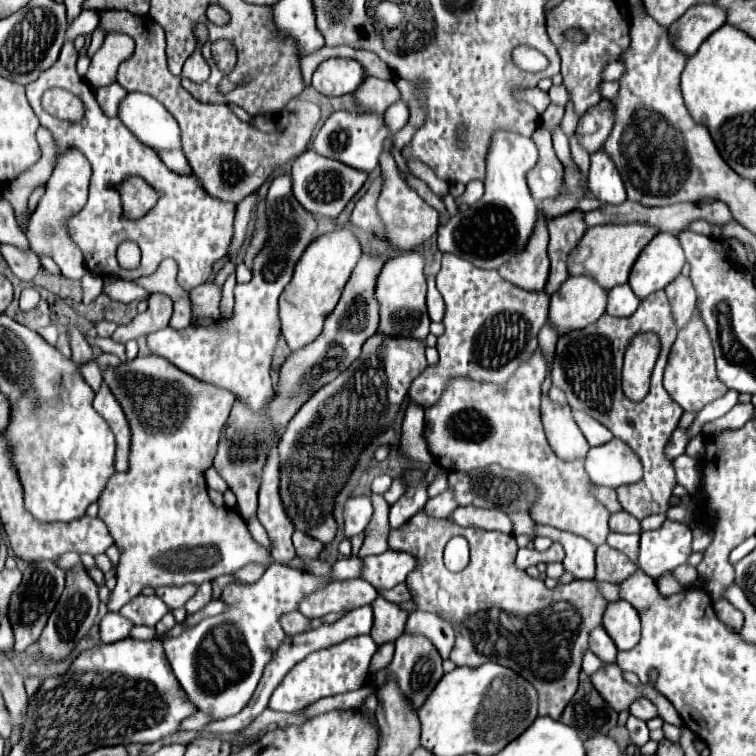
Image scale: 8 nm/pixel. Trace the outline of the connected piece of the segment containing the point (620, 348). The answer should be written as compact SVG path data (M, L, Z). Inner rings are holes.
M658 290L644 298L640 308L628 318L614 318L610 314L604 314L596 324L562 334L558 338L552 360L552 384L566 394L570 408L582 410L588 416L602 422L616 438L626 442L638 454L644 466L642 480L630 486L620 486L616 490L620 506L638 520L650 514L666 514L666 510L670 508L668 500L672 496L672 488L676 486L674 468L672 462L664 456L664 446L668 444L670 434L674 432L684 410L670 398L670 394L662 386L664 366L674 340L676 328L672 326L670 304L666 292ZM638 332L656 332L662 342L662 350L660 360L654 366L650 394L646 394L642 402L632 402L622 392L622 356L626 350L626 342Z

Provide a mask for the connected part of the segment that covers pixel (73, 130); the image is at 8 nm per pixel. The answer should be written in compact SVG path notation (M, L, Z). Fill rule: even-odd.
M66 42L62 46L62 52L56 64L44 70L38 80L26 86L26 96L30 106L40 118L40 124L52 132L54 142L60 146L60 154L66 152L68 148L78 148L92 164L90 198L86 206L66 222L68 234L74 240L74 244L78 244L78 248L82 250L86 266L94 274L100 274L100 276L118 274L122 280L132 280L140 276L150 276L152 272L156 272L156 268L164 258L172 258L178 264L178 284L186 292L190 292L196 286L208 282L212 274L212 266L226 256L226 250L230 244L228 240L232 236L236 206L208 196L194 176L178 176L172 170L168 170L160 160L160 156L152 148L144 146L132 132L128 132L128 128L120 122L120 118L108 118L100 110L92 88L86 84L84 78L78 76L76 58L78 58L78 52L74 50L74 44ZM56 86L76 94L84 102L86 114L82 122L78 124L62 122L50 116L42 108L40 104L42 94L48 88L56 88ZM136 174L140 174L150 186L154 186L160 198L144 218L128 220L122 214L120 194L116 186L124 178L136 176ZM122 240L134 240L140 246L142 250L140 268L124 270L116 262L116 242L122 242Z

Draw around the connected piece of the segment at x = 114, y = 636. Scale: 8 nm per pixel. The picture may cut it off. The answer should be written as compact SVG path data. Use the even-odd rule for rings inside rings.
M108 612L100 622L102 642L110 644L110 642L116 642L116 640L124 640L124 638L130 636L132 628L134 628L134 624L128 622L128 618L120 616L118 612Z

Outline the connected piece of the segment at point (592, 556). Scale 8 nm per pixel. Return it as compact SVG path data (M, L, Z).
M538 526L540 534L550 536L554 542L560 542L564 546L566 558L564 568L572 572L580 580L592 580L596 572L596 546L588 542L586 538L580 538L570 532L560 532L550 526Z

